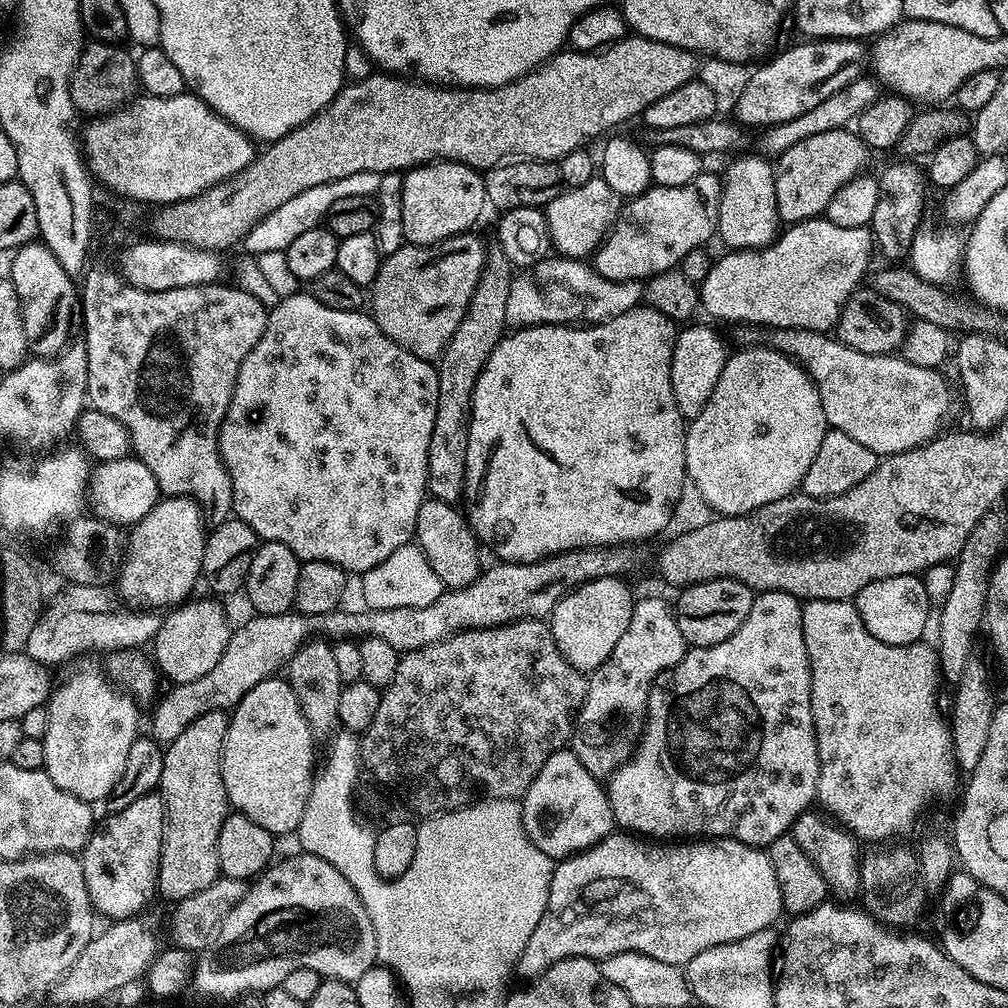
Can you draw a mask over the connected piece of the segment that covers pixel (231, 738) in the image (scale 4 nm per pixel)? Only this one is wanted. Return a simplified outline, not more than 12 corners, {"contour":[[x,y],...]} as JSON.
{"contour":[[287,679],[231,709],[228,803],[295,833],[314,779],[312,731]]}

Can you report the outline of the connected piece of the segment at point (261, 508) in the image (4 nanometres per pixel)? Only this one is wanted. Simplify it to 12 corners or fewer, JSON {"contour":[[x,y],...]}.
{"contour":[[285,295],[220,424],[232,511],[363,574],[413,543],[435,363]]}

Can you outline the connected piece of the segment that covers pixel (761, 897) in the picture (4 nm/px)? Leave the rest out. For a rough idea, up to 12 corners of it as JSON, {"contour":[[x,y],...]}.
{"contour":[[611,834],[516,960],[687,966],[782,916],[767,851]]}

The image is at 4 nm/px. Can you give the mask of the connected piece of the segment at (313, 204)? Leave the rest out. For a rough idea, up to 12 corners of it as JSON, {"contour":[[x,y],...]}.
{"contour":[[380,173],[338,178],[278,206],[250,229],[249,253],[283,253],[330,206],[375,196]]}

